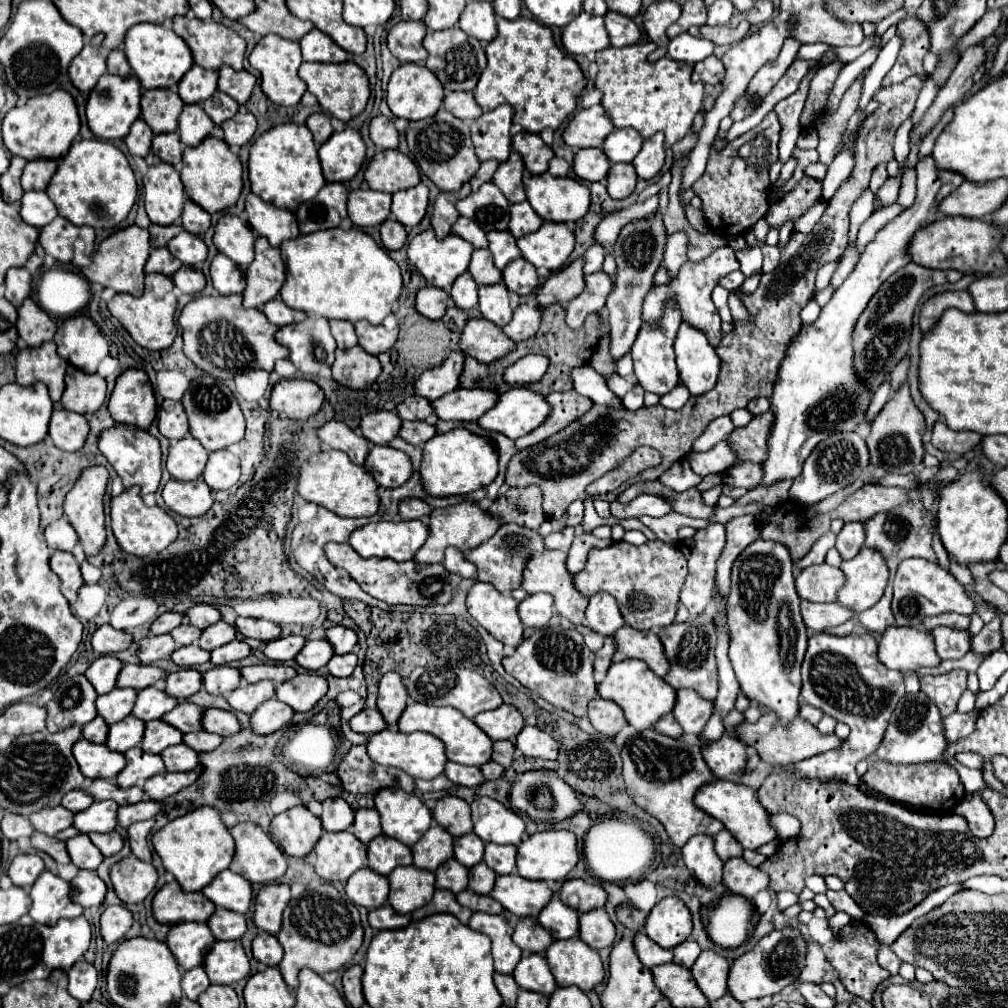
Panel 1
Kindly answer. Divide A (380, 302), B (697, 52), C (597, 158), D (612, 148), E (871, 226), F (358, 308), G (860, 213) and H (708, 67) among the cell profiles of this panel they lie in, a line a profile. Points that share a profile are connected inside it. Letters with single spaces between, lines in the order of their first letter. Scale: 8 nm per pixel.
A F
B
C
D
E
G
H

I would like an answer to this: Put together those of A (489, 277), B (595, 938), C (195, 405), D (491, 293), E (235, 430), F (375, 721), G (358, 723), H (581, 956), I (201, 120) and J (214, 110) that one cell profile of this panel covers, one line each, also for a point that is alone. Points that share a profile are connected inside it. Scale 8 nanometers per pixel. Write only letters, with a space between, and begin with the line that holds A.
A
B
C E
D
F G
H
I
J

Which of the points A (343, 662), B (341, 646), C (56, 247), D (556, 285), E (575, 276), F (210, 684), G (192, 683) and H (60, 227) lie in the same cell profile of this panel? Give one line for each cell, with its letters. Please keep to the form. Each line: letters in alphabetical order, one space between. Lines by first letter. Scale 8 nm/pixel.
A
B
C H
D E
F
G

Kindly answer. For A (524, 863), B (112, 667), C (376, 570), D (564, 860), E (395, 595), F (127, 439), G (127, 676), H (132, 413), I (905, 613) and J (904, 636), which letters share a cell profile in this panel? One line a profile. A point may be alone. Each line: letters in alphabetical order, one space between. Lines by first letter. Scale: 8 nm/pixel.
A D
B
C E
F
G
H
I
J

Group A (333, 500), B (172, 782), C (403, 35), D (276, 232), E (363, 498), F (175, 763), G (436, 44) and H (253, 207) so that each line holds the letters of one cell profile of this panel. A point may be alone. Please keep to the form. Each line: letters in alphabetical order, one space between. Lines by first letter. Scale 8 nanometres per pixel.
A E
B
C
D H
F
G

